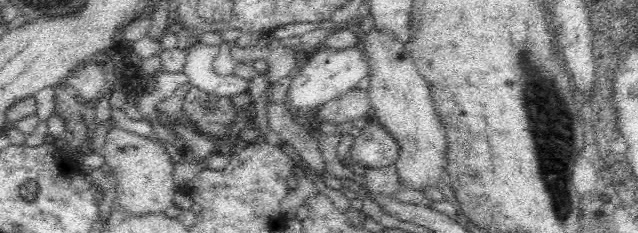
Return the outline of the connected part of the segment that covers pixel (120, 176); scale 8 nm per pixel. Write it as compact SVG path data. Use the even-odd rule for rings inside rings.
M115 126L106 132L101 155L115 174L115 202L126 215L139 217L160 214L173 205L174 195L178 192L172 181L172 170L175 166L166 153L164 143L153 141L150 137L140 137Z

